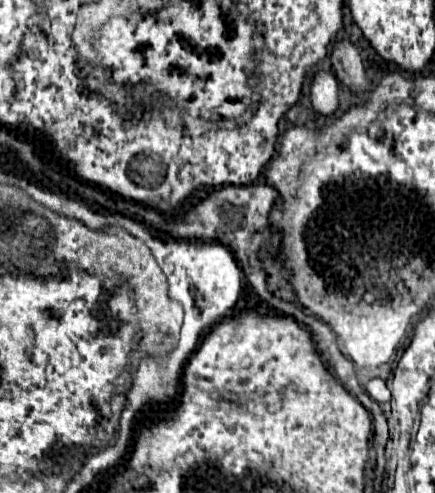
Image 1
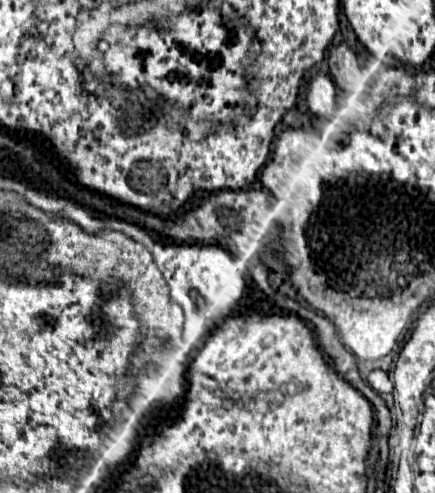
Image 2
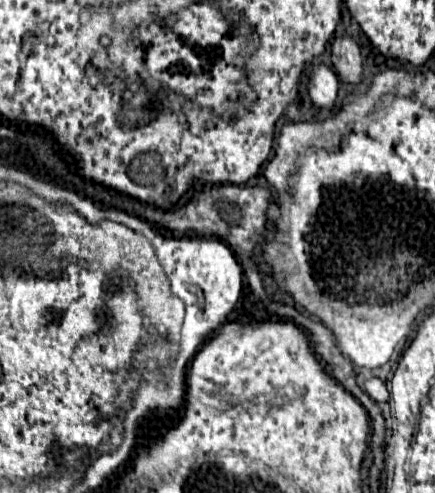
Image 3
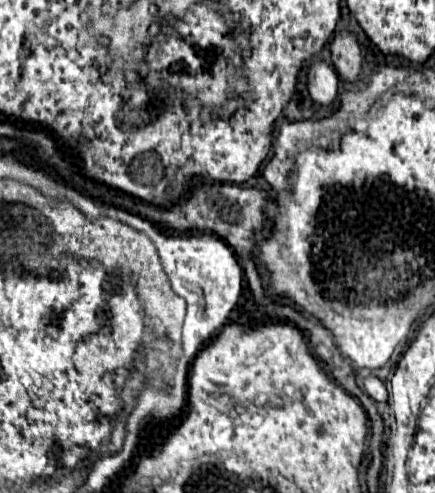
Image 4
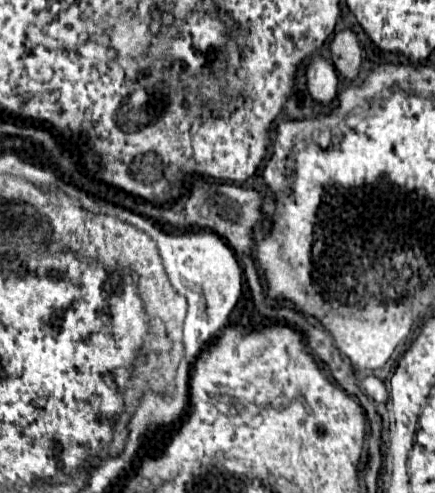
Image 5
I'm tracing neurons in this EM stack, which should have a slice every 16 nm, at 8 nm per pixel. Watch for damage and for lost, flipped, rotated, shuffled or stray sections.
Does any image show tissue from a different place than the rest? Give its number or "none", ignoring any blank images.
none

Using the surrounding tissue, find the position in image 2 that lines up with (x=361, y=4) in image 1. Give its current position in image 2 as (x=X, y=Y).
(x=357, y=10)

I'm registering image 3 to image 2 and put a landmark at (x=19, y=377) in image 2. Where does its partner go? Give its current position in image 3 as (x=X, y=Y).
(x=21, y=373)

